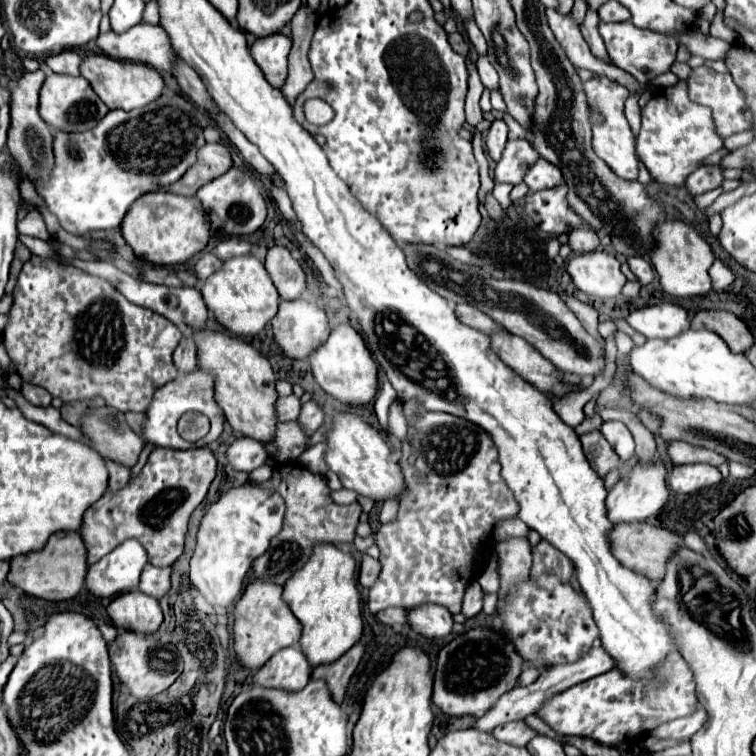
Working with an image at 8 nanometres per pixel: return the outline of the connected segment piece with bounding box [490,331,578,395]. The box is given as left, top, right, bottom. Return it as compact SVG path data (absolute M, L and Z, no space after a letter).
M508 331L492 333L490 349L500 357L502 363L506 363L524 381L528 381L540 391L564 395L572 389L578 389L578 387L562 385L560 371L548 359L544 359L536 349L532 349L532 345L528 345L524 339Z

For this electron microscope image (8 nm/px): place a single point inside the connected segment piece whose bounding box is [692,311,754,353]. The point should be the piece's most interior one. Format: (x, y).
(732, 329)

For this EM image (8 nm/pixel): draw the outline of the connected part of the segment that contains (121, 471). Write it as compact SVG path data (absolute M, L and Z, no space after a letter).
M106 461L106 467L108 467L108 473L110 473L108 491L122 489L128 483L128 479L130 479L130 469L122 467L122 465L116 465L114 461Z

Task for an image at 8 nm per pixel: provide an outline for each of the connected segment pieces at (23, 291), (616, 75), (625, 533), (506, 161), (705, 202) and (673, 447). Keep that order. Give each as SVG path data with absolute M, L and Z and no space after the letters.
M36 255L24 265L18 277L10 323L2 335L6 353L20 377L26 383L44 387L52 397L60 397L64 403L102 397L110 407L120 411L146 411L154 389L178 375L172 353L180 343L182 331L174 323L146 307L130 303L102 277Z
M548 9L548 11L546 11L546 17L548 17L548 25L550 25L550 29L554 31L558 43L566 49L568 59L570 59L576 67L588 69L588 71L598 73L598 75L606 75L608 79L618 81L620 85L628 87L630 91L636 91L636 89L640 87L638 81L636 81L632 75L622 73L622 69L618 69L618 67L614 67L614 65L606 65L604 61L596 59L596 57L590 53L590 47L586 45L582 33L580 33L580 27L576 25L572 13L562 15L562 13L558 13L558 11Z
M622 523L622 525L616 525L610 533L610 541L612 541L612 551L614 555L632 571L648 577L652 583L660 583L664 573L666 573L666 567L668 567L668 561L670 557L676 555L676 551L680 551L680 547L684 545L682 537L668 531L668 529L660 529L660 527L654 527L650 523Z
M528 139L508 141L508 145L502 153L502 159L496 165L494 181L510 183L510 185L522 183L524 173L528 171L530 165L534 165L536 159L538 159L538 153L532 149Z
M721 187L716 188L712 191L706 192L702 195L695 197L695 202L700 209L705 210L709 207L723 192Z
M682 441L670 443L666 451L668 451L672 465L678 465L678 463L710 463L710 465L718 467L720 463L726 463L726 459L722 455L716 455L714 451L708 451L708 449L692 447L692 445L682 443Z

